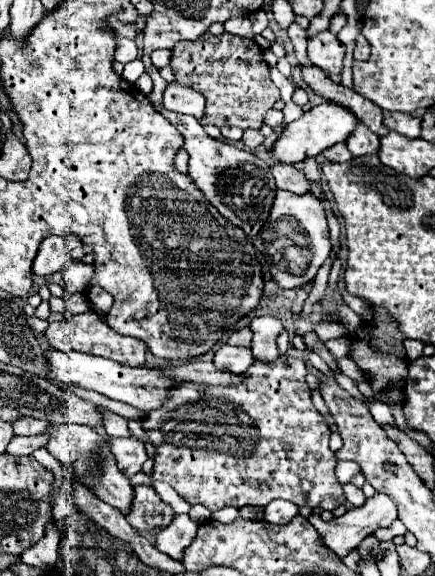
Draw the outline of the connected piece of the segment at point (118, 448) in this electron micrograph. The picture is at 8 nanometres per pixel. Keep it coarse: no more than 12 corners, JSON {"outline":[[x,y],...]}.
{"outline":[[110,438],[110,450],[126,478],[148,460],[136,438]]}

